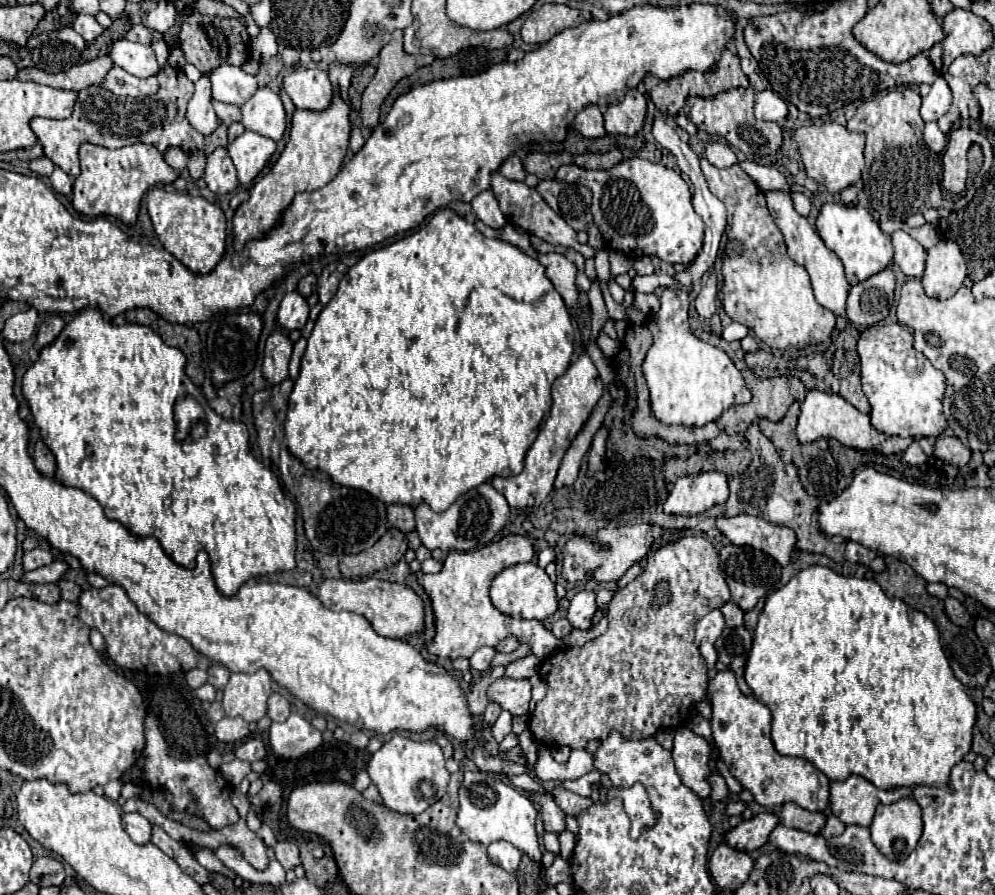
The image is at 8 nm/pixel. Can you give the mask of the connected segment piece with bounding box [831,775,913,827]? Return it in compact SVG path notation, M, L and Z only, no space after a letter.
M851 775L845 781L831 783L831 813L845 825L871 825L875 807L883 803L893 803L907 797L913 787L894 790L877 789L873 783L859 775Z

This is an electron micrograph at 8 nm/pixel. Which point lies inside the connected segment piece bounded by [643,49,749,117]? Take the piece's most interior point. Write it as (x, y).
(668, 96)

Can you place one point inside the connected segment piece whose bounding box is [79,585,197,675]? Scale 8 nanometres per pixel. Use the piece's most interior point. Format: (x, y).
(133, 641)

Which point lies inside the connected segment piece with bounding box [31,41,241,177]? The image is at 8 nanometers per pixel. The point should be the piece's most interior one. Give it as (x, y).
(99, 117)

